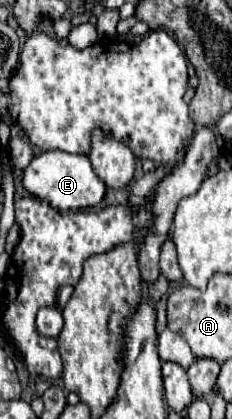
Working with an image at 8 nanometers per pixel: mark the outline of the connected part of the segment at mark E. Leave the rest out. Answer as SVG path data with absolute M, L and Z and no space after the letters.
M59 149L35 155L35 159L23 171L23 187L31 195L51 203L61 211L81 211L97 207L107 195L107 185L97 177L87 155L71 155Z

